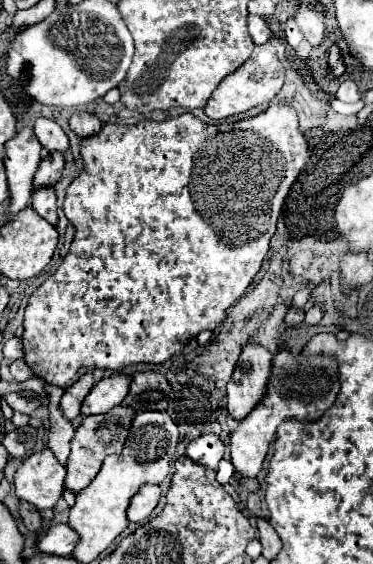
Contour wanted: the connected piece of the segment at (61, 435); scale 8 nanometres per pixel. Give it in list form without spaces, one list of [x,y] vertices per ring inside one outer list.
[[[47,384],[47,394],[51,396],[49,402],[49,416],[51,416],[51,430],[49,430],[49,442],[47,446],[51,448],[51,452],[55,454],[55,458],[61,464],[67,464],[67,458],[71,454],[71,440],[75,436],[75,426],[63,418],[63,414],[59,412],[59,398],[63,394],[63,390],[59,390],[57,386]]]

